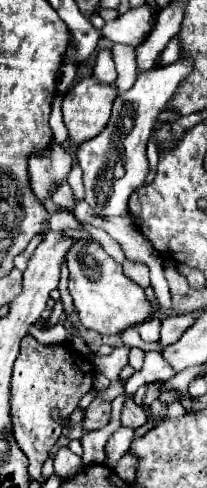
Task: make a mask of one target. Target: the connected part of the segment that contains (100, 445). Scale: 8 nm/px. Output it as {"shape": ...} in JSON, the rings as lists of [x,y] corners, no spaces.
{"shape":[[[120,396],[112,402],[112,416],[110,416],[110,422],[106,424],[106,428],[102,428],[98,432],[88,432],[80,440],[82,448],[84,448],[84,454],[82,454],[84,464],[104,464],[104,446],[106,446],[108,438],[122,426],[122,422],[120,422],[122,402],[124,400]]]}

